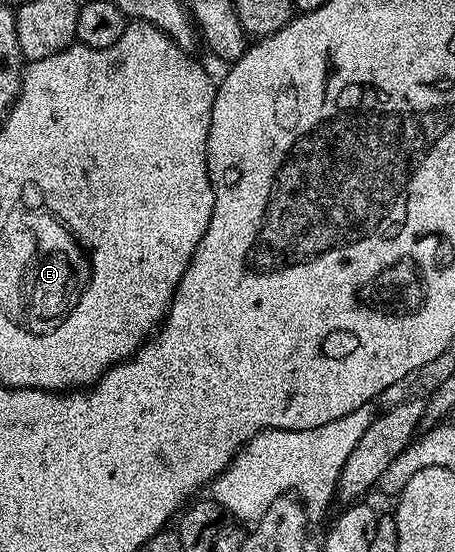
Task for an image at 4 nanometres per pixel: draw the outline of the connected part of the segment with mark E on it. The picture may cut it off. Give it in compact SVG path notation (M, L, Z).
M39 221L39 245L35 245L35 257L27 261L23 285L19 285L19 329L27 325L27 337L55 337L71 321L71 313L79 309L83 297L87 297L91 281L95 281L95 252L92 245L87 245L87 237L81 236L71 221Z

